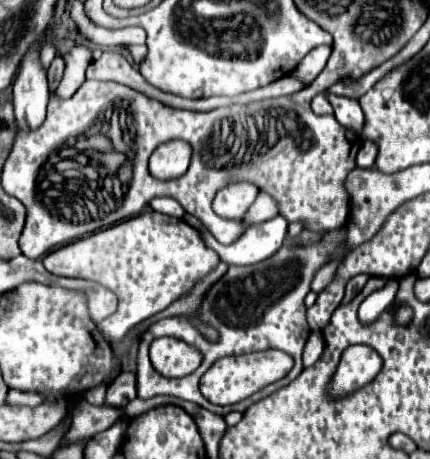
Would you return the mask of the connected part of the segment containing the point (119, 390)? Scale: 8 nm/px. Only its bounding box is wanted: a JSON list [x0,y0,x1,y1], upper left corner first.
[105,372,135,408]

